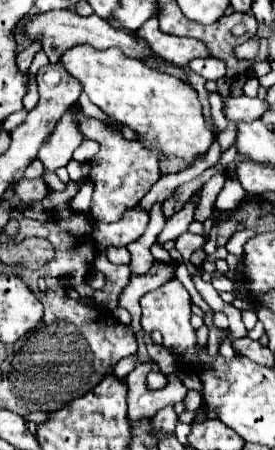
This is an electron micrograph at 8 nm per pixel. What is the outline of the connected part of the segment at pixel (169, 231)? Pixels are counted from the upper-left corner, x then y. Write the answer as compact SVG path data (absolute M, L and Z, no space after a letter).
M196 190L196 192L192 194L192 198L184 204L184 208L178 210L178 212L166 222L164 230L162 230L160 236L158 236L158 242L160 242L160 244L164 244L164 242L168 242L168 240L172 240L172 238L178 238L182 232L188 230L188 224L194 220L194 210L196 210L196 198L198 198L198 196L200 196L200 190Z

